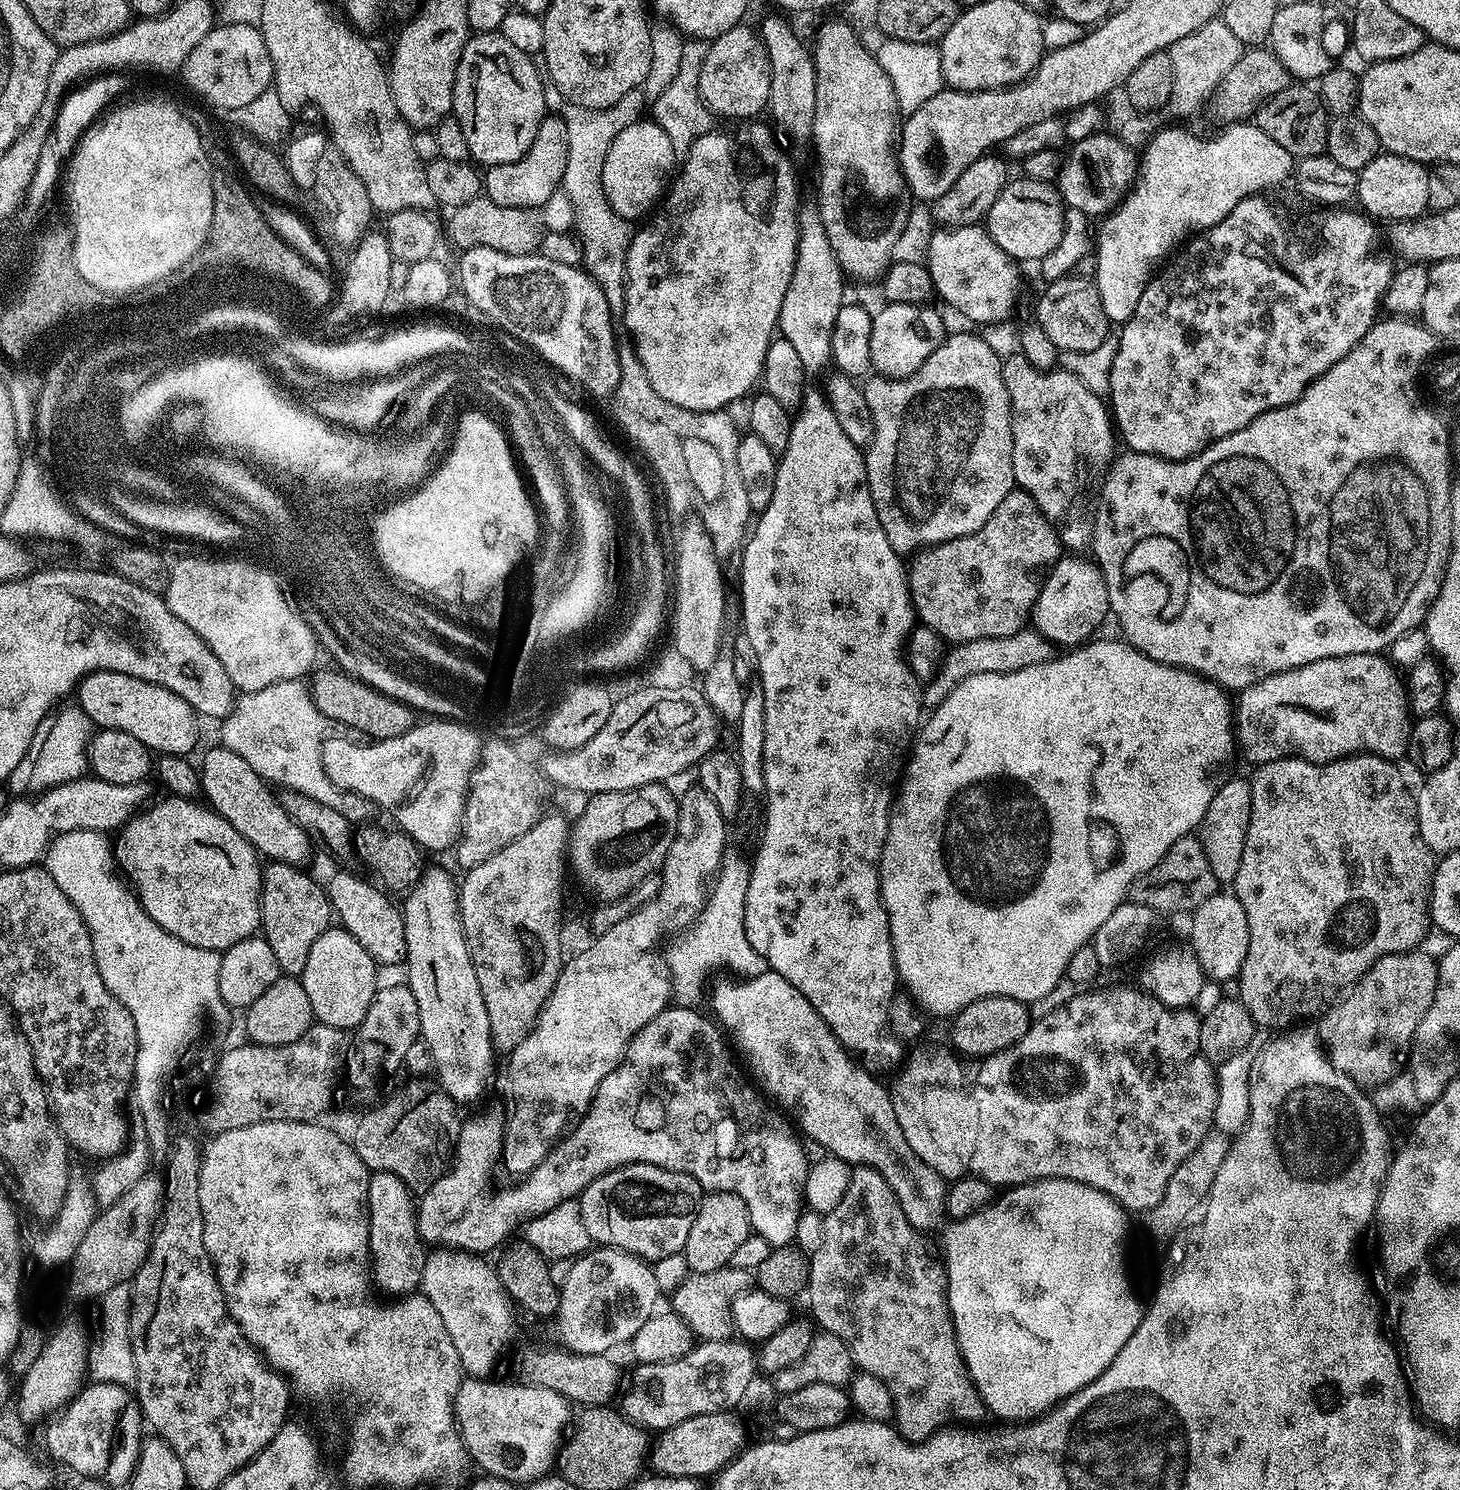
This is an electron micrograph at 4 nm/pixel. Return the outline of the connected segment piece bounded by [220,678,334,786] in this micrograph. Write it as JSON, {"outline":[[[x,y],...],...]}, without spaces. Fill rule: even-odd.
{"outline":[[[303,679],[283,680],[266,690],[243,693],[237,699],[232,713],[223,717],[220,739],[238,758],[250,762],[250,770],[274,786],[288,782],[288,752],[292,752],[292,734],[302,726],[334,726],[331,720],[320,713],[312,700],[310,688]]]}

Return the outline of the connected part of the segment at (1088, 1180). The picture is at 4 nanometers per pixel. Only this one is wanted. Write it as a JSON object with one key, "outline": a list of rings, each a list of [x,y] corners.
{"outline":[[[1139,987],[1114,988],[1110,992],[1097,990],[1081,991],[1066,1006],[1054,1010],[1054,1014],[1046,1014],[1041,1020],[1033,1019],[1028,1025],[1026,1034],[1014,1042],[1006,1050],[983,1057],[979,1061],[980,1069],[976,1072],[976,1082],[971,1085],[971,1094],[978,1104],[979,1125],[977,1146],[974,1148],[971,1171],[981,1176],[993,1186],[1015,1186],[1029,1184],[1031,1180],[1073,1180],[1086,1186],[1094,1186],[1094,1190],[1102,1190],[1121,1208],[1147,1213],[1148,1209],[1162,1202],[1162,1194],[1166,1194],[1166,1186],[1170,1178],[1174,1178],[1174,1170],[1198,1150],[1198,1146],[1208,1137],[1214,1128],[1214,1106],[1218,1102],[1216,1089],[1216,1068],[1211,1060],[1202,1054],[1200,1045],[1201,1017],[1195,1016],[1188,1008],[1168,1008],[1161,1000],[1154,998],[1149,992]]]}

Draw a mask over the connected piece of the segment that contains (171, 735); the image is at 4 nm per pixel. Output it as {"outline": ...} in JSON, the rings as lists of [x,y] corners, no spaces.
{"outline":[[[91,672],[80,681],[79,696],[79,708],[87,714],[97,729],[126,730],[126,734],[134,734],[134,738],[138,738],[138,742],[142,742],[153,753],[165,756],[187,757],[192,754],[188,752],[197,751],[198,714],[190,706],[190,702],[178,698],[178,694],[154,682],[146,682],[130,674]]]}

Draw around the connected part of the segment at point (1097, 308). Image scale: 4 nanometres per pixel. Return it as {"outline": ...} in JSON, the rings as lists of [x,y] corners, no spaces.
{"outline":[[[1073,274],[1051,281],[1036,304],[1035,323],[1046,330],[1050,342],[1054,342],[1060,352],[1094,350],[1101,342],[1106,342],[1110,334],[1110,322],[1106,318],[1106,310],[1102,310],[1102,298],[1096,289],[1095,279],[1088,277],[1087,280],[1080,275]]]}

